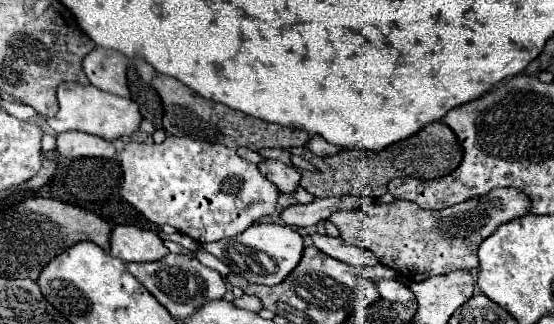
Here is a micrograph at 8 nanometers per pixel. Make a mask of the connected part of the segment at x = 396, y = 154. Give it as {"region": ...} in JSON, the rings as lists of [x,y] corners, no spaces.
{"region":[[[430,122],[426,124],[418,134],[400,140],[396,144],[386,146],[380,152],[370,152],[362,148],[354,150],[340,150],[334,156],[314,156],[306,148],[262,148],[260,154],[264,158],[280,160],[288,166],[292,166],[292,156],[300,156],[306,162],[314,166],[314,170],[300,170],[302,180],[300,186],[314,194],[316,198],[328,198],[328,196],[342,196],[342,194],[358,194],[366,198],[380,198],[386,194],[386,184],[392,178],[398,176],[418,176],[422,180],[432,180],[450,174],[462,160],[462,148],[454,138],[454,132],[442,124],[442,122]]]}

